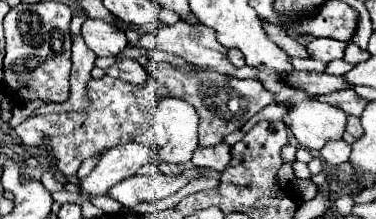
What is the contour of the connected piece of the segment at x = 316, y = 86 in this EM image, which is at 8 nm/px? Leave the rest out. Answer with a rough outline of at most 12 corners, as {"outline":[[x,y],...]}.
{"outline":[[292,72],[284,86],[310,96],[350,88],[342,76],[324,72]]}

